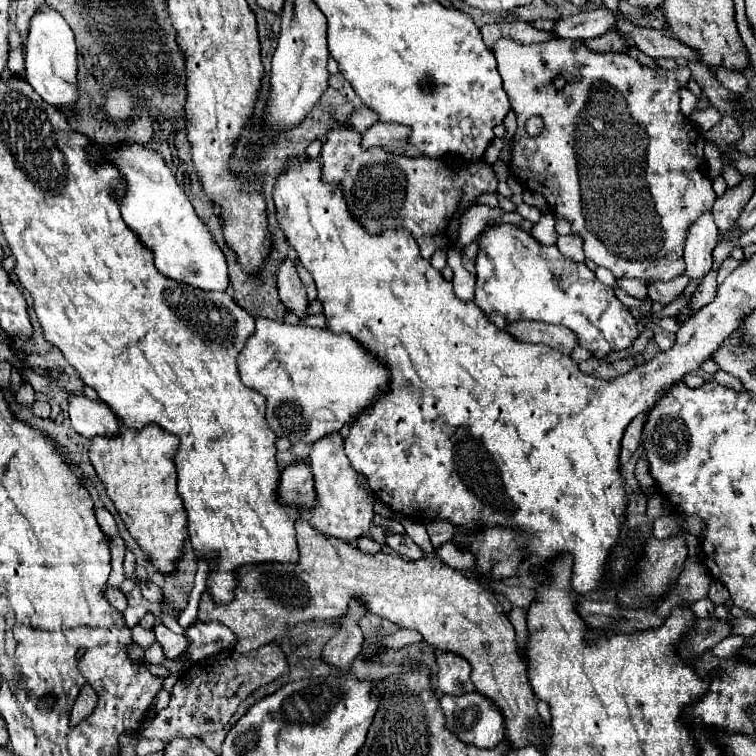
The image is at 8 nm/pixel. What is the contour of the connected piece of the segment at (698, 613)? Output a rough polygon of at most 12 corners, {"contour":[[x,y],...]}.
{"contour":[[709,599],[689,605],[695,619],[711,619],[715,605]]}

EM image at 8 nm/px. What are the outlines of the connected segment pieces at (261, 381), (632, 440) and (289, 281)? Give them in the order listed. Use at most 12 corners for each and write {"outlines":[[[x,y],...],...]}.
{"outlines":[[[257,319],[241,379],[315,443],[389,391],[349,333]],[[645,413],[629,423],[621,441],[621,463],[637,451]],[[293,261],[277,273],[279,299],[299,319],[307,319],[309,299]]]}

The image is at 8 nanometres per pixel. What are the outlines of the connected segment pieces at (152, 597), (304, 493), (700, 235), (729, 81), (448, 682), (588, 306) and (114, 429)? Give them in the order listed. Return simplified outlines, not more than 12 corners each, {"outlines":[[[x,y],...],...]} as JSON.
{"outlines":[[[141,581],[143,597],[161,603],[161,589],[151,581]],[[307,463],[283,469],[279,499],[313,507],[315,489]],[[711,213],[693,221],[685,239],[685,275],[711,269],[719,229]],[[717,71],[717,79],[729,91],[743,95],[749,79],[735,71]],[[437,653],[437,687],[449,695],[475,691],[471,665]],[[515,225],[481,233],[475,305],[565,325],[595,359],[637,319],[585,263]],[[71,397],[69,417],[87,439],[117,437],[121,429],[105,403]]]}

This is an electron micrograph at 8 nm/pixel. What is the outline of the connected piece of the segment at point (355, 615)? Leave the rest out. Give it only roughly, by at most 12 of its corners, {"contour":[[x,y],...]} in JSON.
{"contour":[[349,601],[339,633],[323,649],[341,671],[361,653],[365,603]]}

